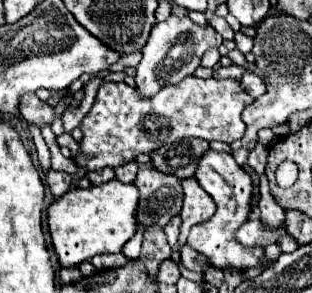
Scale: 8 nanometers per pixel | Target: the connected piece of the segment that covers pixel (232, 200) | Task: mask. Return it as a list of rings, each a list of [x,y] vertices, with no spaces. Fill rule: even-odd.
[[[208,149],[208,153],[204,153],[204,157],[200,159],[200,165],[196,167],[194,177],[200,183],[200,187],[214,199],[218,209],[216,209],[216,213],[210,221],[194,225],[190,229],[188,245],[192,249],[200,251],[214,267],[220,267],[220,269],[224,265],[232,265],[232,267],[244,271],[246,267],[258,265],[264,257],[262,247],[244,247],[234,239],[234,231],[244,221],[248,221],[248,215],[250,215],[250,199],[252,199],[252,179],[250,179],[250,175],[246,171],[242,171],[242,167],[238,167],[232,153]]]

